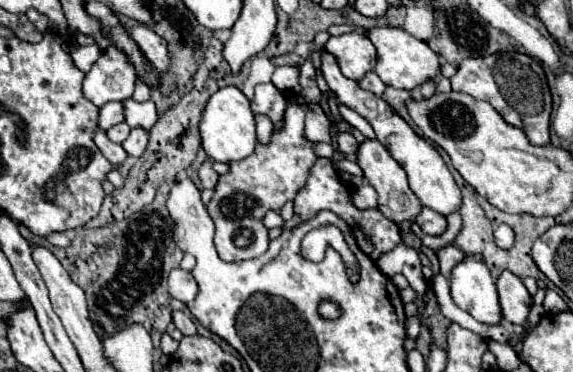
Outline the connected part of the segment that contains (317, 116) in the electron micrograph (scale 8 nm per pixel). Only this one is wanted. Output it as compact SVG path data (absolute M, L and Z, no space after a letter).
M309 105L307 111L307 119L305 119L305 137L313 143L325 141L332 143L329 131L329 117L323 113L323 109L319 105Z

